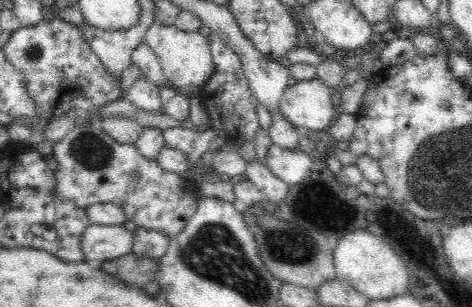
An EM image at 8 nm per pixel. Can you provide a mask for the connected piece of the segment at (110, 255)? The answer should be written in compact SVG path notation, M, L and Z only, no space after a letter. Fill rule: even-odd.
M89 224L81 235L81 246L87 261L113 260L132 252L133 232L123 224Z

